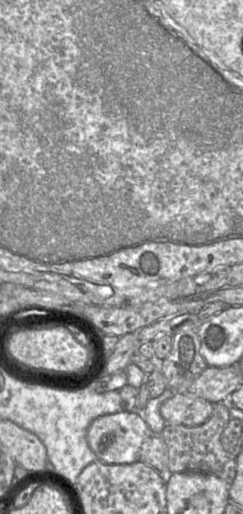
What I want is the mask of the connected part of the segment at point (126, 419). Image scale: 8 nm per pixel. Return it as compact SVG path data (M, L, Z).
M124 411L95 418L87 429L87 443L97 459L106 464L131 464L140 460L143 442L152 435L140 411Z

